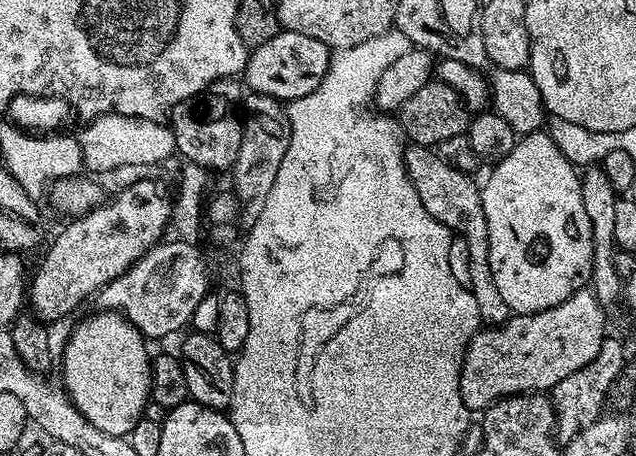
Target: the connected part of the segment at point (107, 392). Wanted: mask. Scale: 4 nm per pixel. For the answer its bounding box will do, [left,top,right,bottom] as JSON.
[62,309,152,436]

